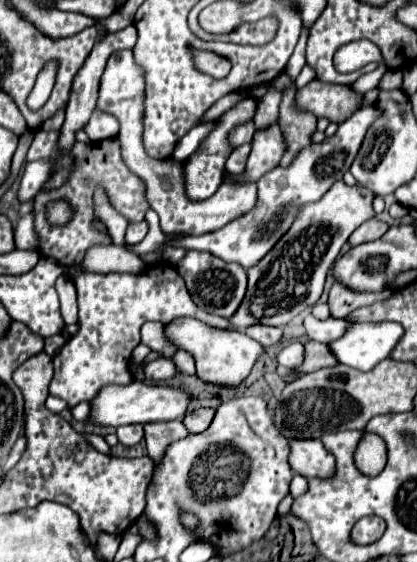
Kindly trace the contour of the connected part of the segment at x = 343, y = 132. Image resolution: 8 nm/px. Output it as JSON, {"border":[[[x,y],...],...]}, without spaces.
{"border":[[[365,106],[365,108],[357,110],[351,118],[347,118],[343,124],[339,124],[339,130],[335,136],[325,138],[321,144],[311,144],[309,148],[305,148],[293,160],[293,164],[289,168],[277,166],[275,170],[267,172],[257,182],[259,202],[249,214],[235,218],[233,222],[229,222],[227,226],[223,226],[215,232],[207,232],[201,236],[187,236],[183,240],[166,240],[166,244],[187,248],[187,250],[191,250],[191,248],[205,250],[225,262],[237,262],[243,268],[251,268],[289,230],[299,206],[319,200],[335,180],[343,178],[343,174],[351,168],[351,164],[365,140],[365,132],[371,128],[371,124],[377,118],[381,118],[381,110],[377,106]]]}

